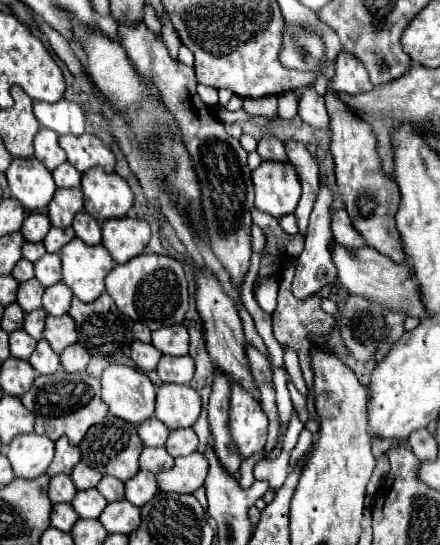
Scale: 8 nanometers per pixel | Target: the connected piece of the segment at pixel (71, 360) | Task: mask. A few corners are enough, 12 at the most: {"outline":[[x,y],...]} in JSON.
{"outline":[[68,345],[60,363],[68,373],[84,371],[88,351],[82,345]]}

